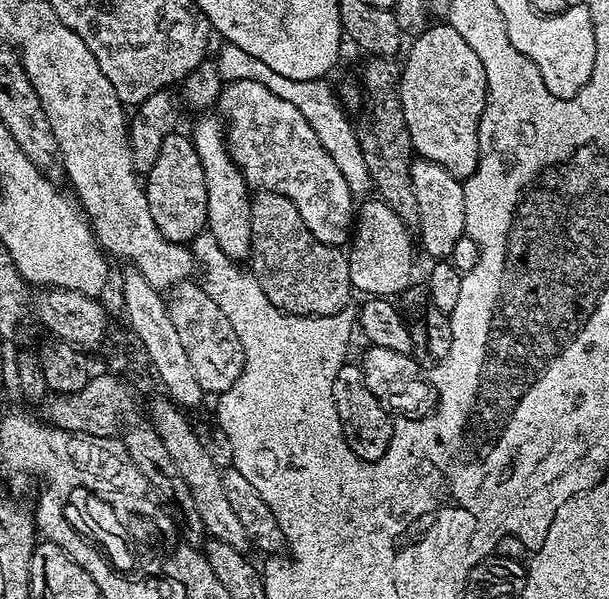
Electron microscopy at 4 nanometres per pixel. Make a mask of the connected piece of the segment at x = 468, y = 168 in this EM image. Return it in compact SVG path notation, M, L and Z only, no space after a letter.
M449 24L435 25L439 26L429 27L408 48L407 59L403 66L401 62L401 73L397 78L397 101L405 116L412 151L418 157L445 168L445 172L454 178L466 180L477 168L479 159L479 121L487 103L487 77L477 52L465 44L465 36L461 36L461 32Z

